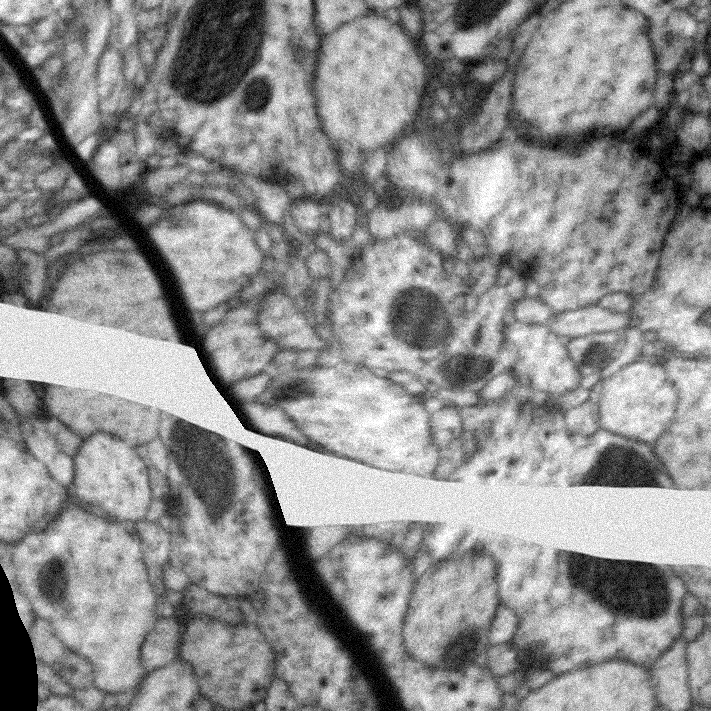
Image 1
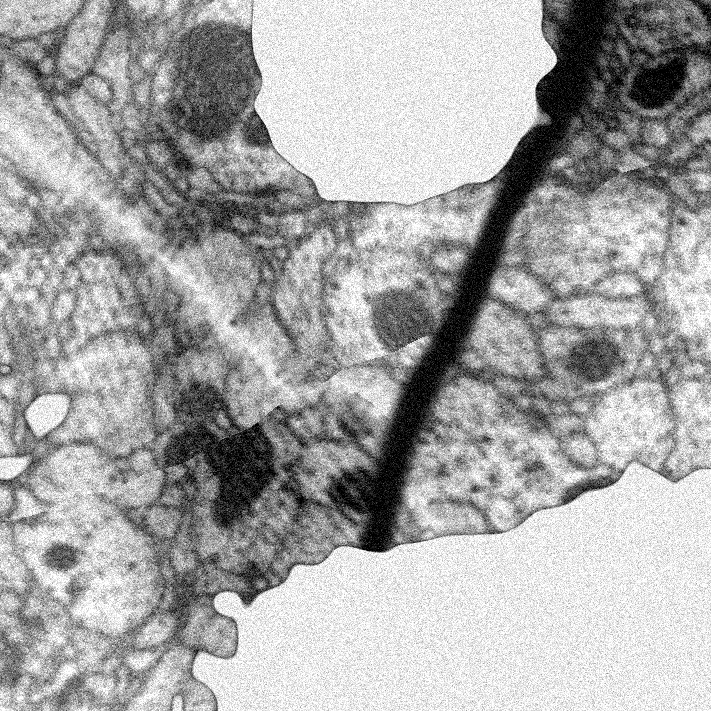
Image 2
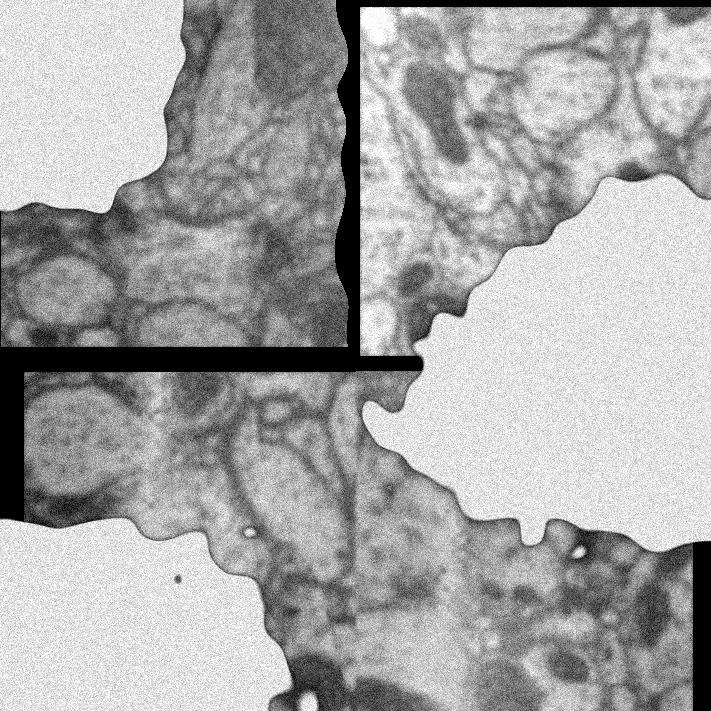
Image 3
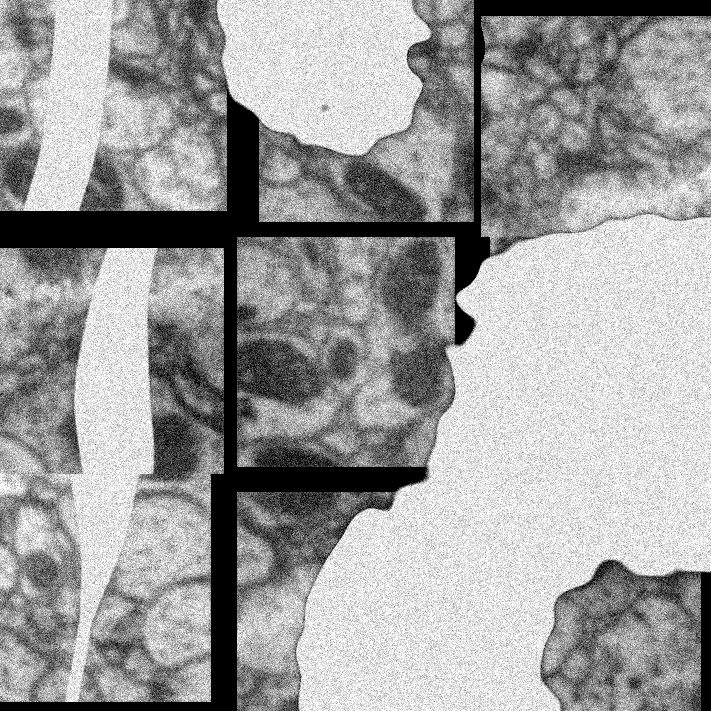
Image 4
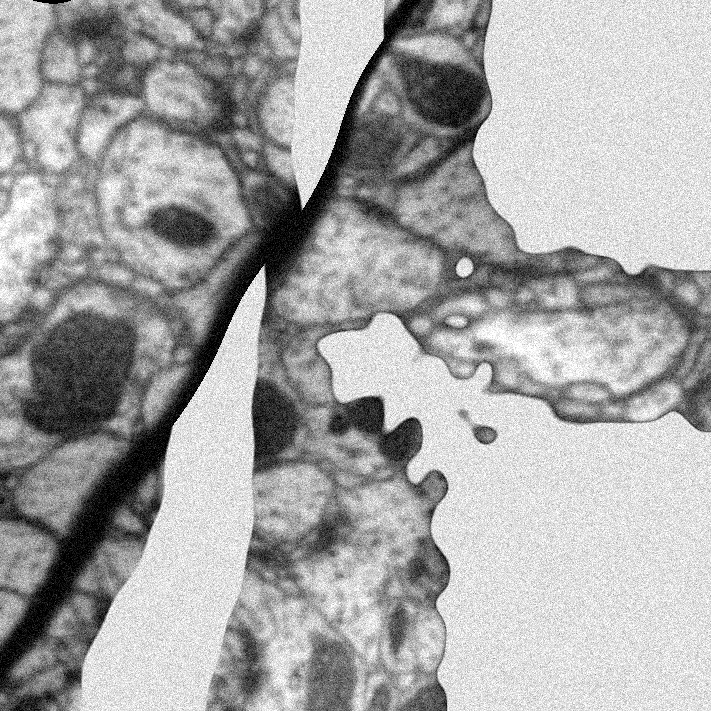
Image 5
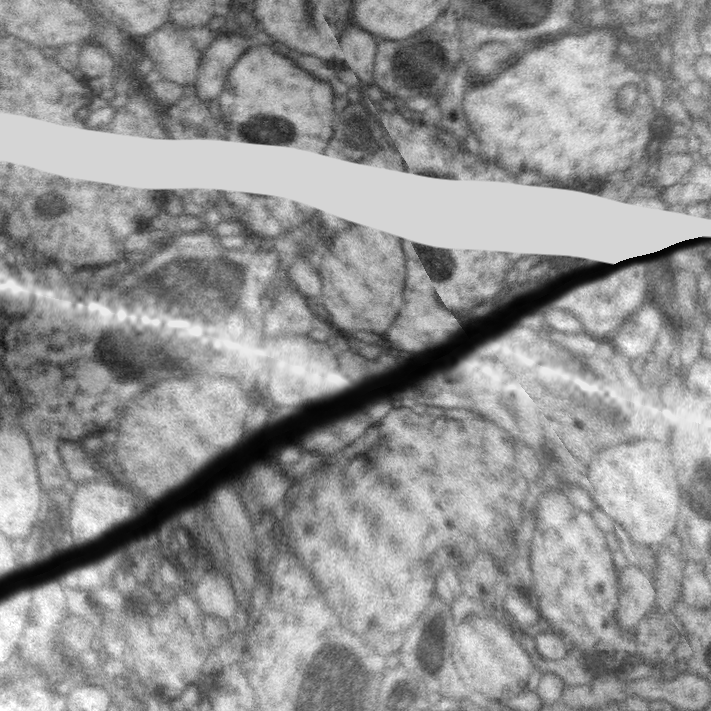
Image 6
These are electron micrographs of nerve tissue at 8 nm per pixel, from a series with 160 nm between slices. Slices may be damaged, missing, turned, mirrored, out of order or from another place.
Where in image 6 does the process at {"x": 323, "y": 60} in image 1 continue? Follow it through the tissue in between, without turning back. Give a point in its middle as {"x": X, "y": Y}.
{"x": 362, "y": 285}

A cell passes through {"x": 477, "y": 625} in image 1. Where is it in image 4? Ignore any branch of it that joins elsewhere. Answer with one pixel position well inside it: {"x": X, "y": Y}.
{"x": 250, "y": 286}

